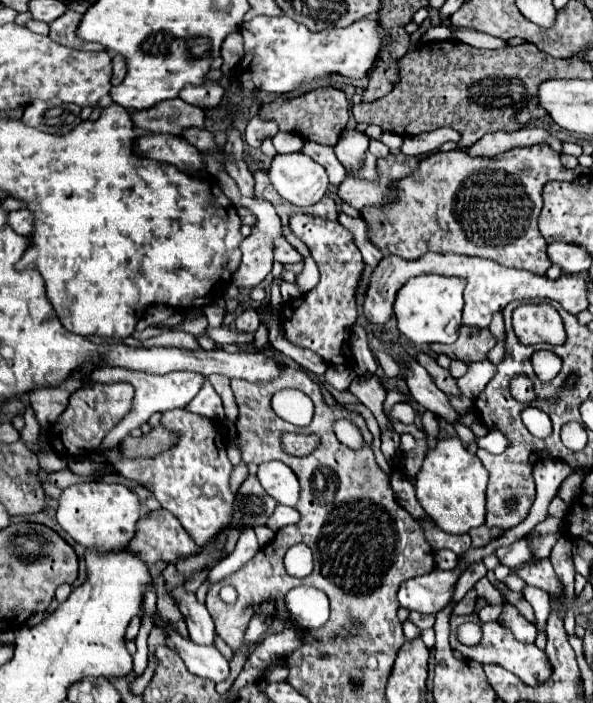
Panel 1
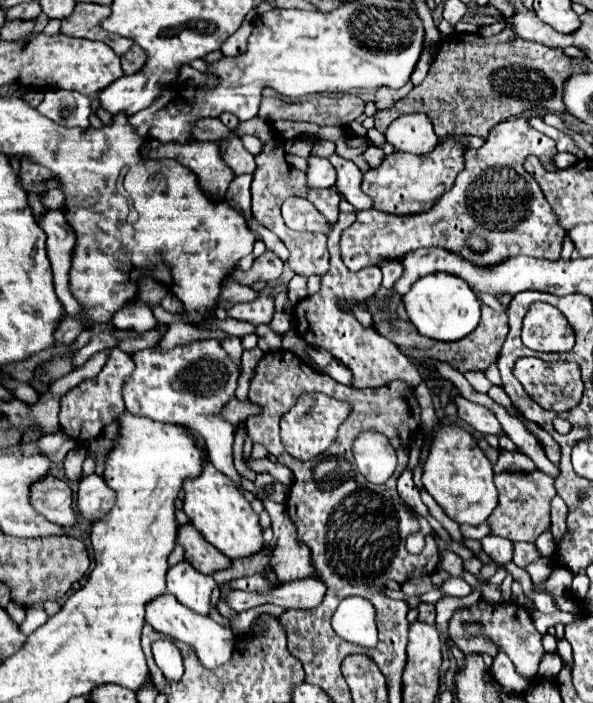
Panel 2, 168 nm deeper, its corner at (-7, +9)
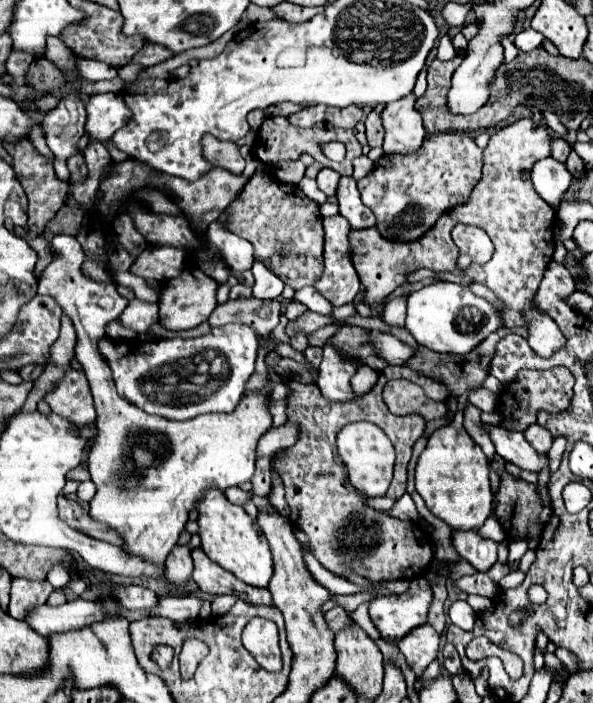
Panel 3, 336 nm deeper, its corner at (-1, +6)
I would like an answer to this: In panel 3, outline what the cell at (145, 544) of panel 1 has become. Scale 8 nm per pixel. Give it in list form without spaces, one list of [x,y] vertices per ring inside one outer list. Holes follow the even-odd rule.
[[[200,548],[192,550],[194,558],[194,582],[200,586],[202,592],[218,596],[218,594],[232,594],[242,602],[256,604],[256,606],[272,606],[272,596],[264,588],[252,588],[234,574],[212,562]]]

